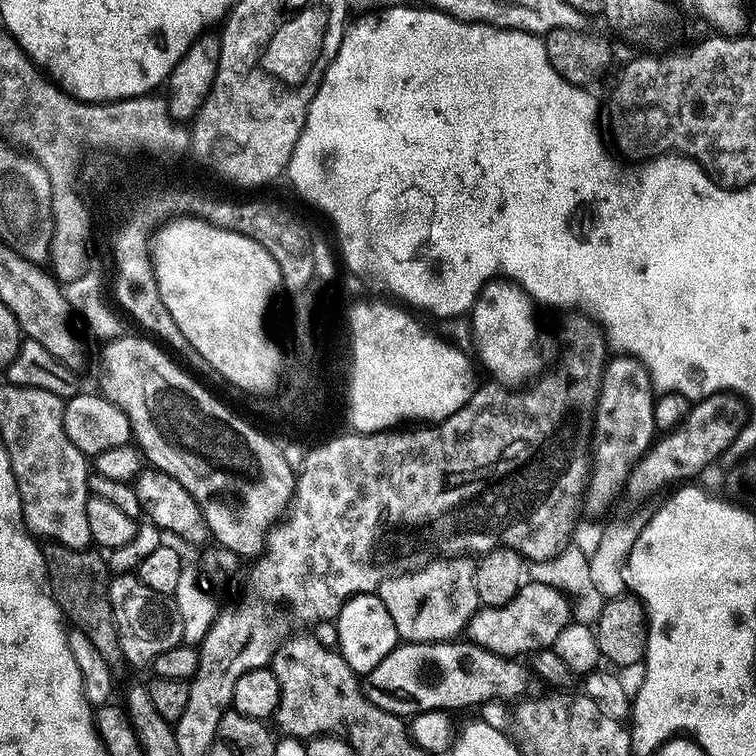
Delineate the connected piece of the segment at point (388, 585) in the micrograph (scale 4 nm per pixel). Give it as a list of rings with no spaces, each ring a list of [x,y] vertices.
[[[459,559],[445,560],[427,564],[417,572],[409,572],[406,576],[391,576],[380,583],[378,594],[390,610],[390,618],[394,618],[394,626],[398,630],[400,640],[410,644],[433,644],[439,640],[455,641],[460,631],[469,627],[470,621],[481,607],[476,589],[476,569],[471,563]]]

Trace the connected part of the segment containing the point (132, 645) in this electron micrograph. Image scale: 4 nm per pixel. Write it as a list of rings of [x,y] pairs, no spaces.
[[[134,574],[113,575],[107,581],[107,586],[114,622],[117,623],[118,642],[131,667],[147,669],[156,661],[158,654],[166,654],[166,650],[183,641],[182,618],[172,596],[163,596],[158,594],[158,590],[150,590],[150,586],[146,586]]]

